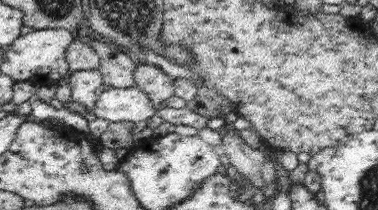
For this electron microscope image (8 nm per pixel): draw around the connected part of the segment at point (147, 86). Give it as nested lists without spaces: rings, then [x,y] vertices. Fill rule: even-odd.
[[[139,63],[135,68],[134,80],[157,108],[165,107],[166,101],[175,96],[172,78],[155,65]]]

